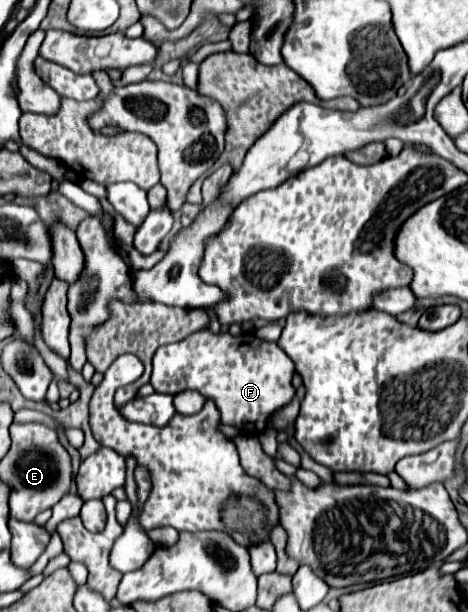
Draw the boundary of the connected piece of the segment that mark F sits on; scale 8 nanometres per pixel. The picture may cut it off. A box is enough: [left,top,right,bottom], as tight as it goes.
[150,329,296,435]

